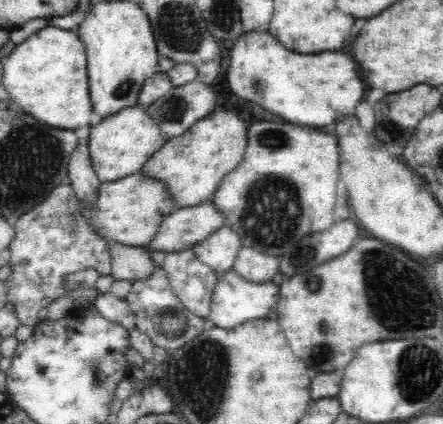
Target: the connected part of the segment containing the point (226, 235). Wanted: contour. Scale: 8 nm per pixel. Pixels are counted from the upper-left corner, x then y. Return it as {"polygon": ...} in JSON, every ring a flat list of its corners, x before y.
{"polygon":[[224,225,202,239,193,247,193,250,202,263,218,273,233,268,242,247,239,234]]}

